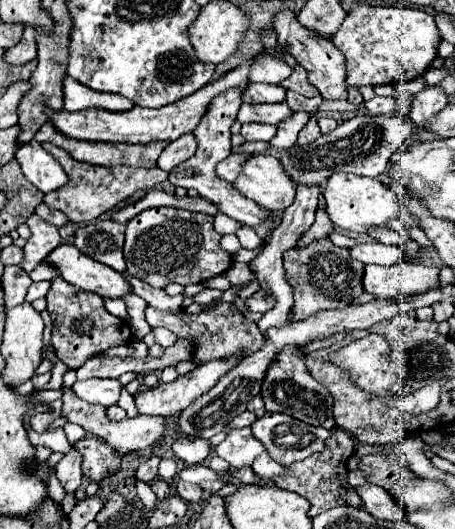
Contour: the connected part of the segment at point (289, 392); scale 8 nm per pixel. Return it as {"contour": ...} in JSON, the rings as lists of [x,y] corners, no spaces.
{"contour":[[[287,345],[275,355],[275,361],[265,373],[265,379],[261,385],[261,397],[265,401],[265,409],[271,413],[275,411],[275,413],[291,415],[309,425],[321,425],[325,429],[333,429],[335,427],[333,395],[313,379],[313,375],[305,365],[305,353],[301,351],[303,347],[299,345]]]}

